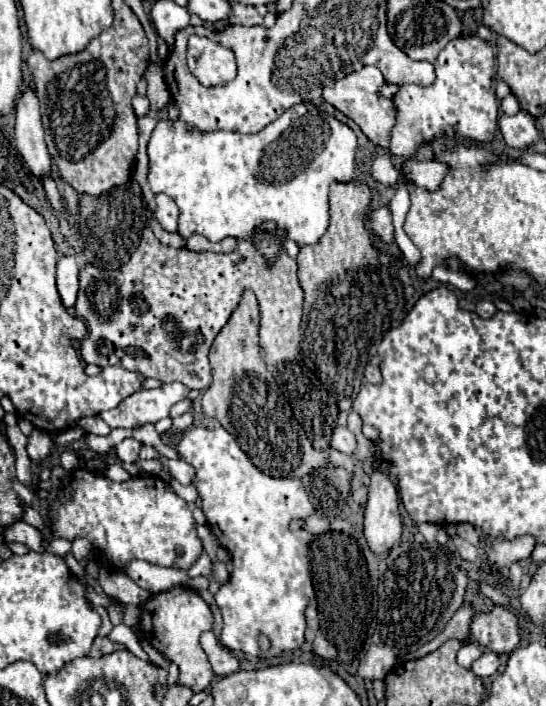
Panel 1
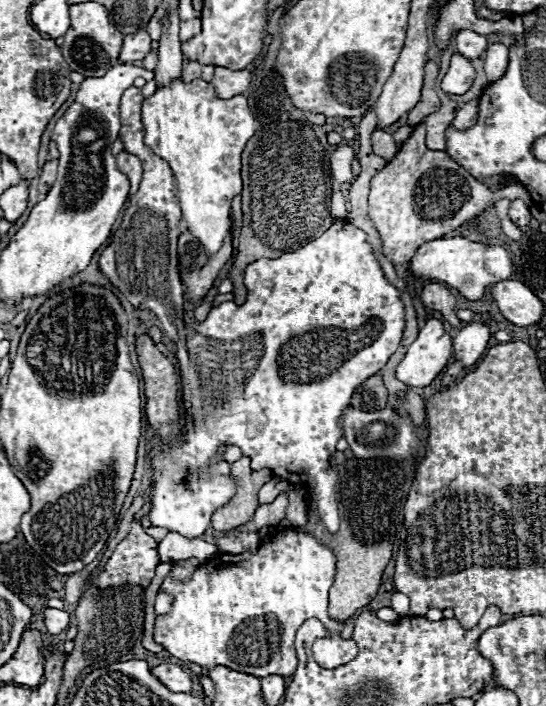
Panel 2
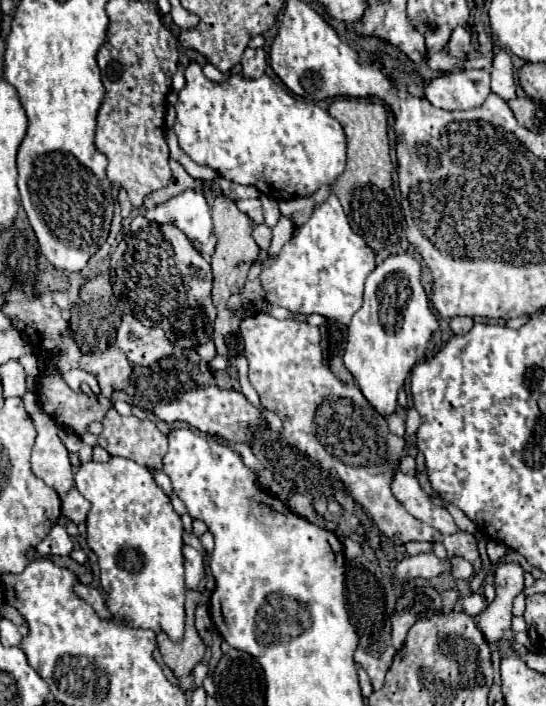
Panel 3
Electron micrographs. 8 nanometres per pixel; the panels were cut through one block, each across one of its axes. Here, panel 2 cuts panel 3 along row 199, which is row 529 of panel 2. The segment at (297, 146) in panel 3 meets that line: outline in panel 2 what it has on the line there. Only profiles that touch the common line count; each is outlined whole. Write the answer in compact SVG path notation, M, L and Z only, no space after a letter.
M274 528L276 530L268 536L268 540L262 540L258 548L244 550L242 554L220 552L206 560L186 582L166 576L160 590L172 596L172 606L168 614L156 616L156 644L164 646L164 650L176 658L200 664L204 668L222 664L258 678L270 674L288 678L296 670L298 660L294 650L294 636L304 620L318 618L331 631L342 632L344 624L334 622L328 616L328 588L336 570L336 556L332 548L316 540L312 534L294 532L292 528Z

